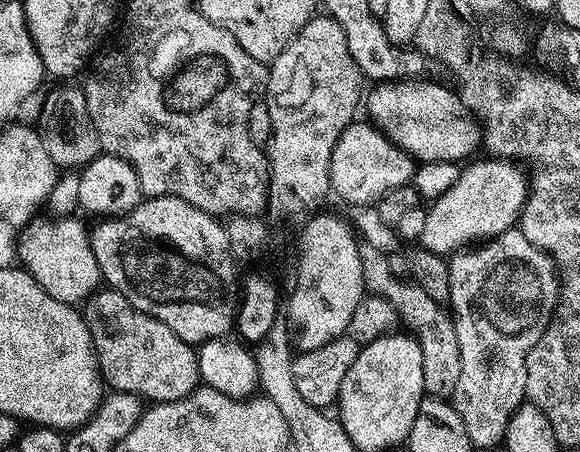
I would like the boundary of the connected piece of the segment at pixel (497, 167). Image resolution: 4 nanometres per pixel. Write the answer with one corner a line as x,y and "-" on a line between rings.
494,157
482,158
476,163
468,162
468,167
460,170
453,189
445,189
445,193
427,207
425,229
418,240
422,250
450,257
480,241
496,239
516,226
523,214
523,202
529,190
524,172
514,162

